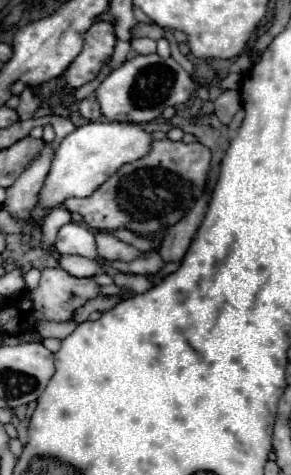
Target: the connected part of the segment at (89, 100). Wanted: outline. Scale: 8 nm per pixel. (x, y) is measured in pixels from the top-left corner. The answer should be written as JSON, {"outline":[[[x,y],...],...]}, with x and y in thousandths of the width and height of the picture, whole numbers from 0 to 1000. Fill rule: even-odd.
{"outline":[[[316,194],[316,198],[296,202],[289,211],[275,211],[275,240],[282,240],[289,248],[302,248],[302,253],[344,253],[344,248],[351,248],[330,194]]]}

